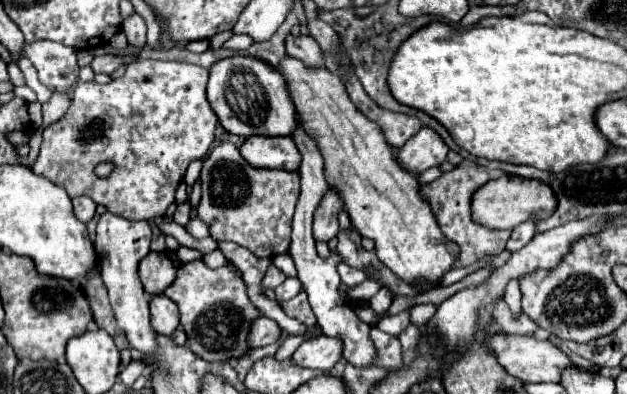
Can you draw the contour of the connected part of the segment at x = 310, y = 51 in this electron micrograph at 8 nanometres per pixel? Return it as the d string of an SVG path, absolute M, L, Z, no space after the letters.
M288 36L286 38L286 54L304 62L304 66L310 70L326 70L324 54L312 36L298 36L298 38Z

